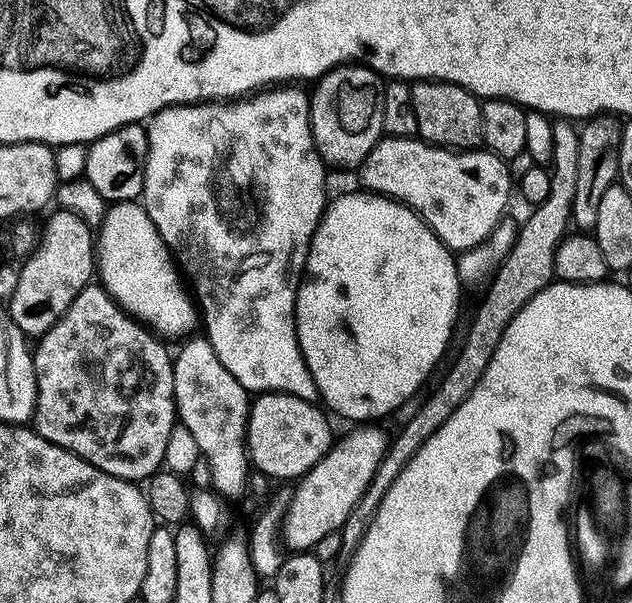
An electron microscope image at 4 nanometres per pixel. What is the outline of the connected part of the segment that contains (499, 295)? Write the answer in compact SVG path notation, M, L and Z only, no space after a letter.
M557 119L553 125L553 160L551 162L551 188L550 196L538 206L526 224L517 233L516 246L501 263L499 271L496 272L486 298L483 300L470 328L470 332L464 342L462 354L457 358L452 370L447 374L442 386L438 387L430 401L428 401L420 412L403 428L402 432L393 439L391 446L380 466L377 475L370 484L366 496L354 508L350 520L344 525L342 539L344 538L345 555L351 556L356 553L362 544L364 533L368 531L372 517L378 512L382 500L390 492L394 480L402 474L410 460L417 455L418 451L425 446L426 440L433 438L435 432L442 428L446 421L454 416L458 410L470 398L470 394L478 384L498 345L502 342L502 336L513 322L514 317L526 308L526 304L538 296L539 292L552 285L555 281L556 269L554 260L557 259L557 250L567 237L572 224L572 210L574 196L577 195L578 186L578 157L581 152L579 129L567 119Z

